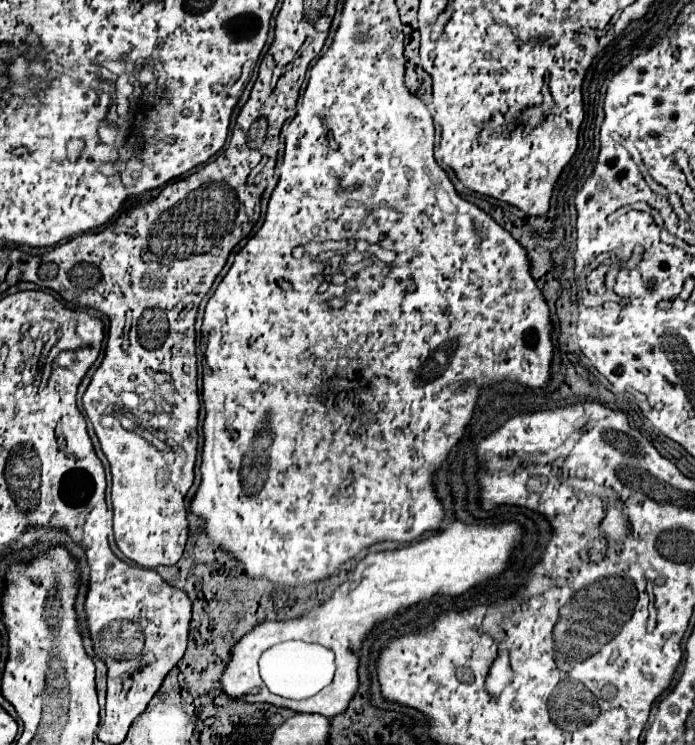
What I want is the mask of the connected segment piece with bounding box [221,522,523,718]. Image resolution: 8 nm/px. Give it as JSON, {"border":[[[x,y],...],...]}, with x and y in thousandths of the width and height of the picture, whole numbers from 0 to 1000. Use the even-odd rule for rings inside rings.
{"border":[[[652,701],[640,706],[635,714],[614,719],[591,733],[528,744],[508,765],[508,770],[479,795],[479,800],[456,816],[445,821],[404,835],[376,835],[361,848],[355,848],[335,870],[332,883],[318,907],[318,923],[329,937],[341,937],[358,945],[384,942],[399,950],[416,950],[433,958],[462,958],[468,964],[479,964],[491,958],[505,942],[508,932],[517,923],[514,910],[514,872],[522,856],[534,848],[542,832],[554,832],[591,811],[620,803],[623,797],[646,797],[658,800],[683,784],[712,776],[721,770],[735,749],[735,741],[747,730],[753,711],[744,701],[729,701],[718,706],[689,706],[689,703],[666,703]],[[407,859],[442,859],[453,864],[465,864],[482,875],[488,886],[488,902],[482,902],[482,913],[459,929],[459,934],[447,934],[447,940],[401,940],[401,934],[390,934],[378,915],[373,913],[373,897],[367,897],[367,886],[390,867]]]}

